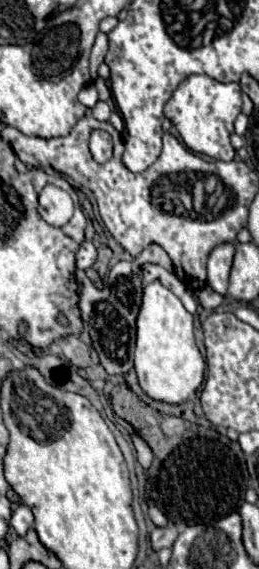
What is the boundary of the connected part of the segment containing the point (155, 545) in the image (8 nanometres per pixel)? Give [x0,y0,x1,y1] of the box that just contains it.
[149,525,177,551]

